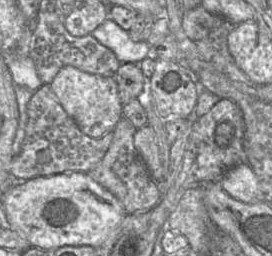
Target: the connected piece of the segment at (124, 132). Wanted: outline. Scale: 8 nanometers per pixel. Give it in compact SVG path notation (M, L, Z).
M122 117L114 128L113 139L104 158L87 173L121 202L127 214L148 211L155 207L162 198L162 185L151 176L134 147L135 132L135 126Z

